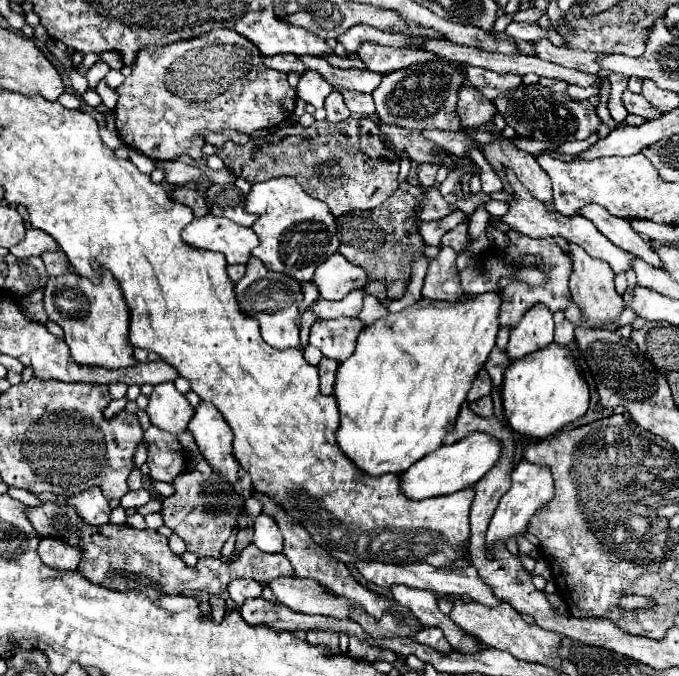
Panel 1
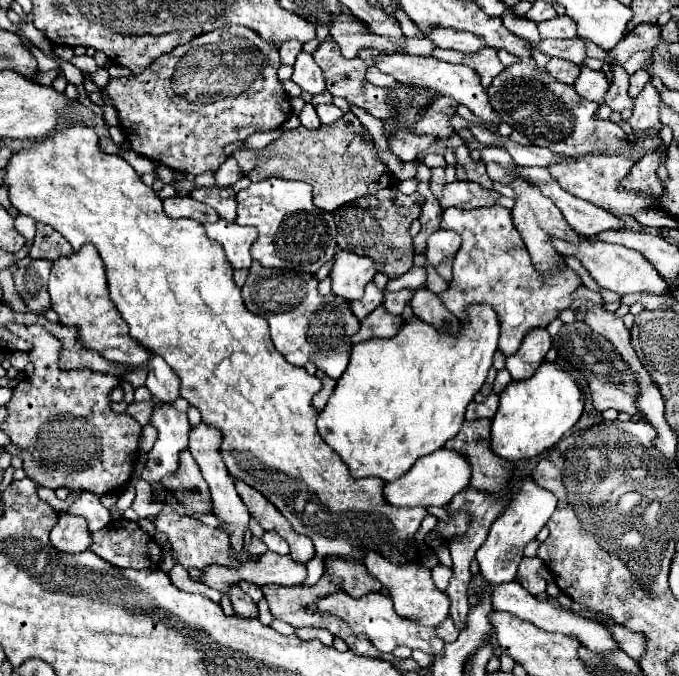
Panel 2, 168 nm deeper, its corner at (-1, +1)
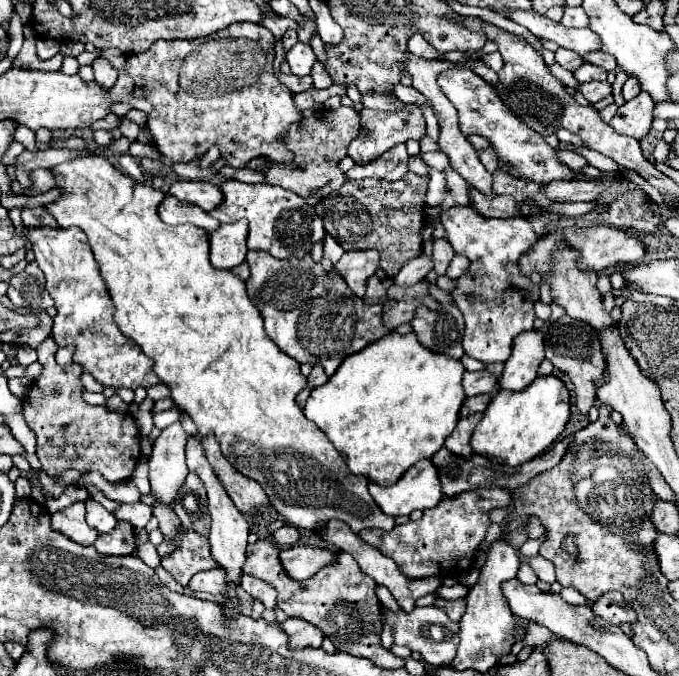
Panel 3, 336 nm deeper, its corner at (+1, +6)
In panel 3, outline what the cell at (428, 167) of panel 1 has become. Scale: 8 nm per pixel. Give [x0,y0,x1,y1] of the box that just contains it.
[442,167,472,209]

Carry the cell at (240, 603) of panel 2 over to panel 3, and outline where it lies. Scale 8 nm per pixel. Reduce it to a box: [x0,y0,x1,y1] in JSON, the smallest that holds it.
[188,567,226,593]

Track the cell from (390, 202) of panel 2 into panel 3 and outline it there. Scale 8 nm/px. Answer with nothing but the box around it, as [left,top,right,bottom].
[314,179,428,277]

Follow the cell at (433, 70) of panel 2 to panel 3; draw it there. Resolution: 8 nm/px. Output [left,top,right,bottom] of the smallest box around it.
[440,69,574,185]

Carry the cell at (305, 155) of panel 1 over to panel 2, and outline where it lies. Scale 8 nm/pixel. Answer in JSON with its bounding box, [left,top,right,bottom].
[234,112,394,212]

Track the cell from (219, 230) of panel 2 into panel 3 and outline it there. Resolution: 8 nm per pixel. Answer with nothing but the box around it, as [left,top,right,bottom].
[210,219,248,269]

